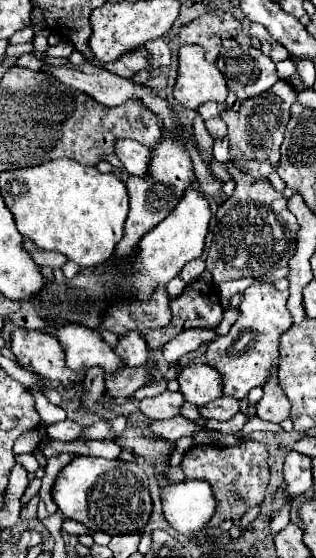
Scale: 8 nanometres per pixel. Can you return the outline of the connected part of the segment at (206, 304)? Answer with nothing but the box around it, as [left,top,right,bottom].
[142,280,224,350]

